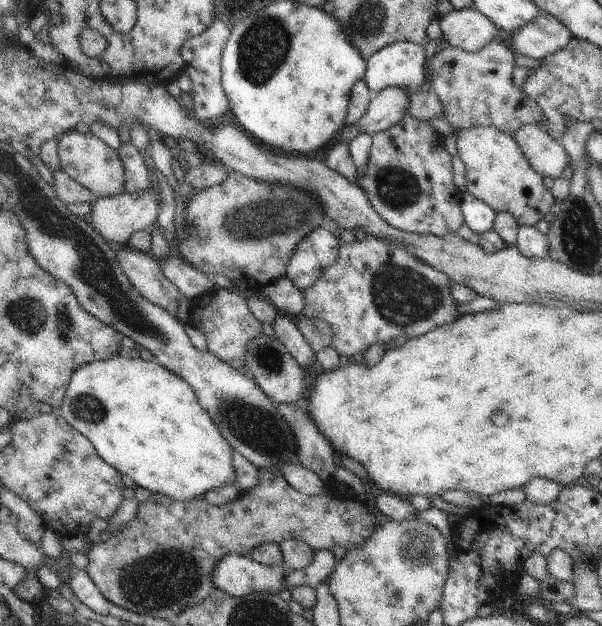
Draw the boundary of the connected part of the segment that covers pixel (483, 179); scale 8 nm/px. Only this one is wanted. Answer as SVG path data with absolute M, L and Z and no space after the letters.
M473 126L458 131L458 156L466 167L467 190L493 207L496 213L511 212L518 225L534 227L543 218L550 218L558 200L543 185L543 177L524 157L515 139L495 127Z

